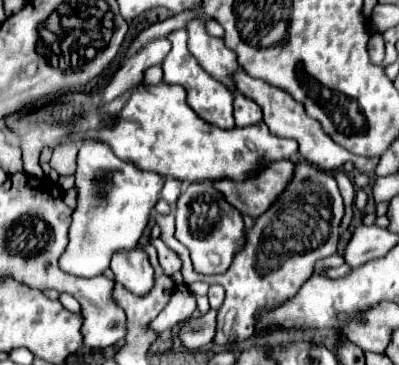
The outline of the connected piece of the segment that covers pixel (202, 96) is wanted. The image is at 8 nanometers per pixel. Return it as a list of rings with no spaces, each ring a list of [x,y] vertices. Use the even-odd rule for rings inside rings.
[[[183,29],[173,31],[169,35],[169,41],[171,41],[173,47],[171,47],[169,55],[165,57],[165,61],[161,65],[163,73],[165,73],[163,81],[185,87],[187,103],[189,103],[189,107],[193,107],[193,111],[201,119],[205,119],[205,121],[209,121],[209,123],[213,123],[215,127],[221,127],[221,129],[233,129],[235,127],[235,121],[233,121],[233,115],[231,115],[233,113],[233,91],[229,91],[223,83],[217,83],[217,79],[213,79],[205,69],[201,69],[197,59],[187,49],[187,33]]]

